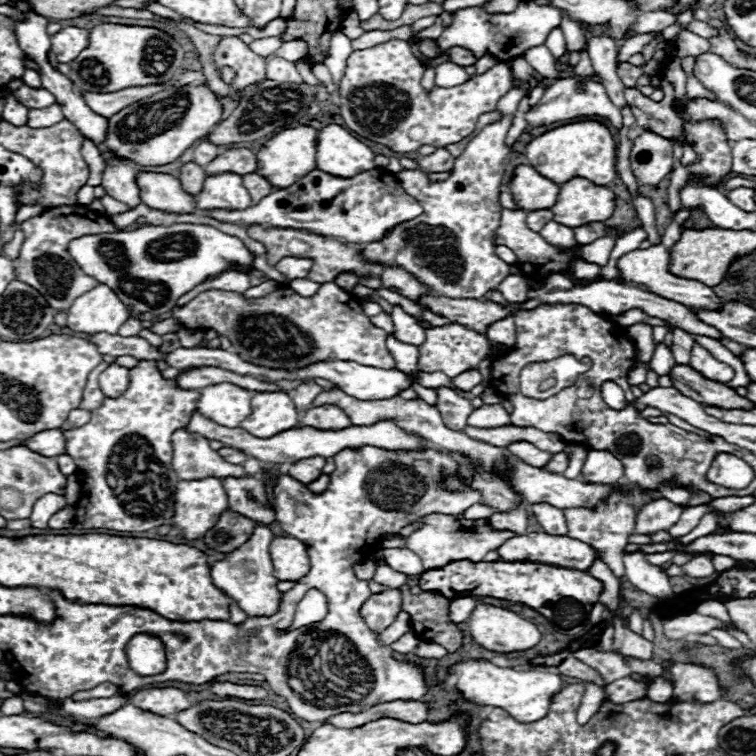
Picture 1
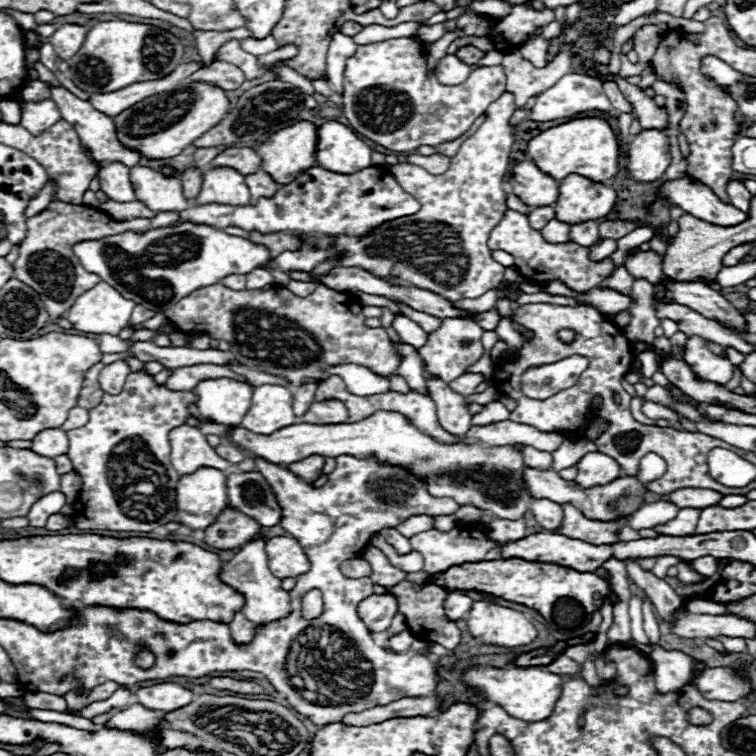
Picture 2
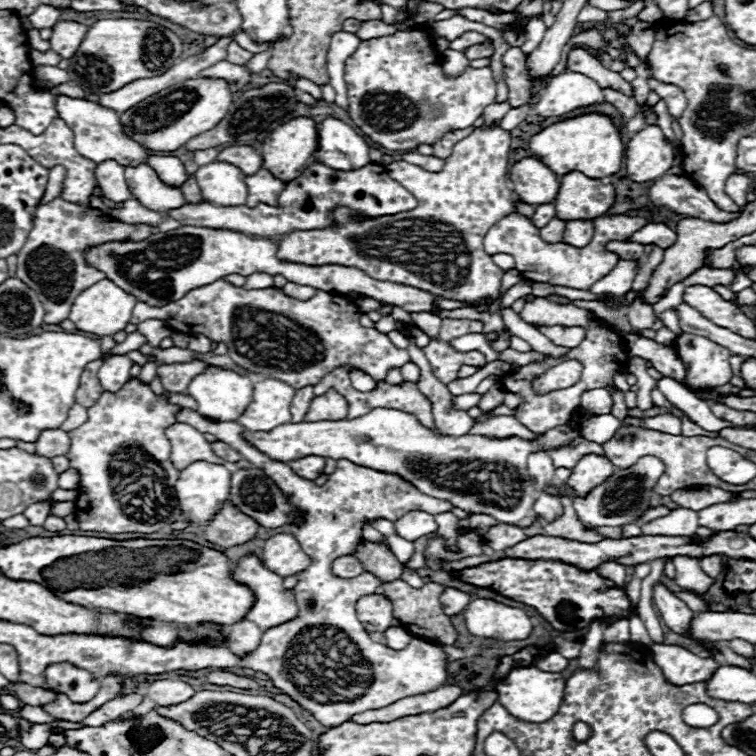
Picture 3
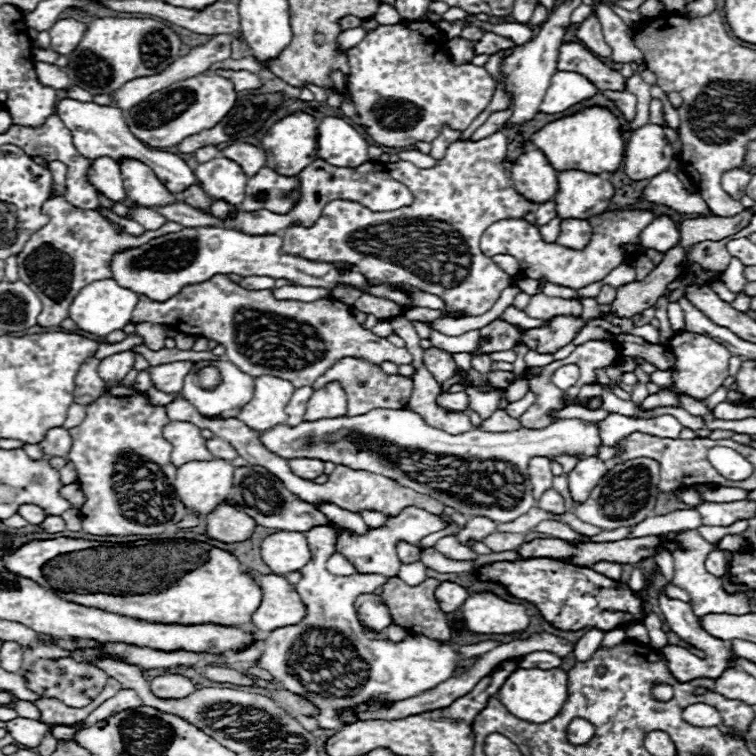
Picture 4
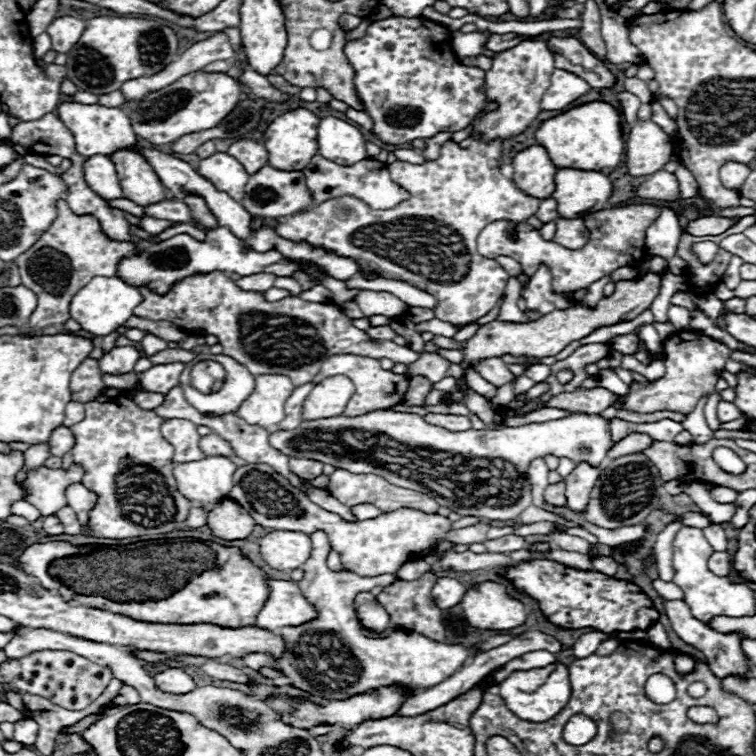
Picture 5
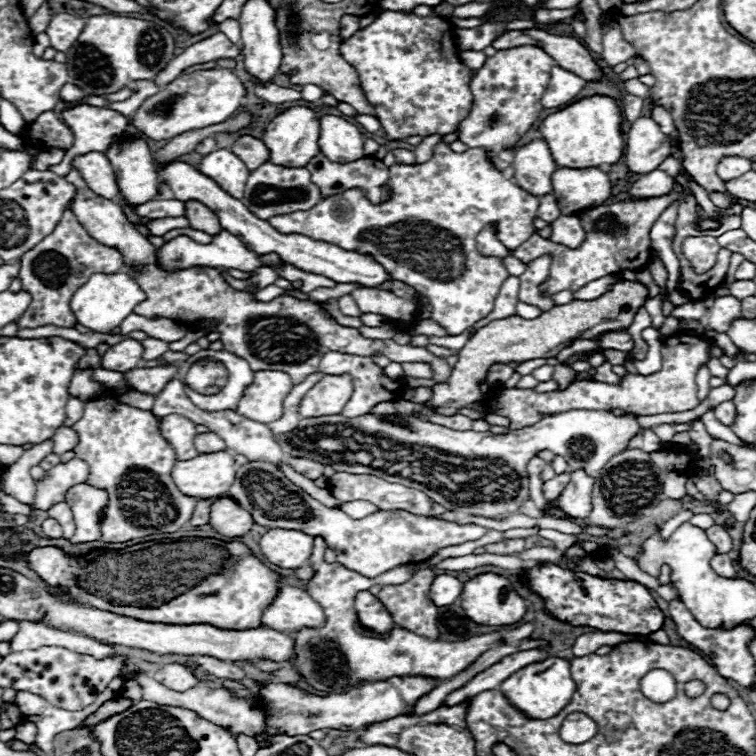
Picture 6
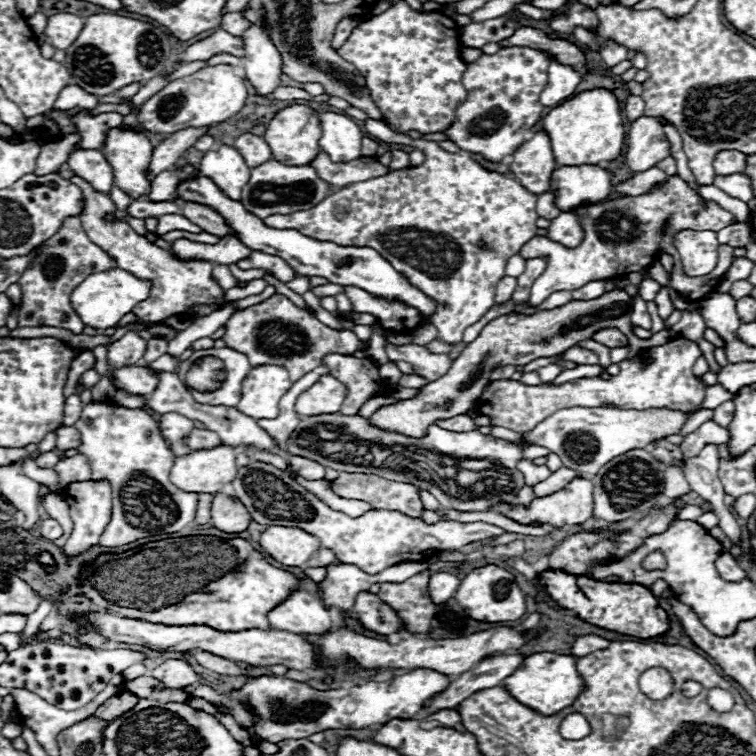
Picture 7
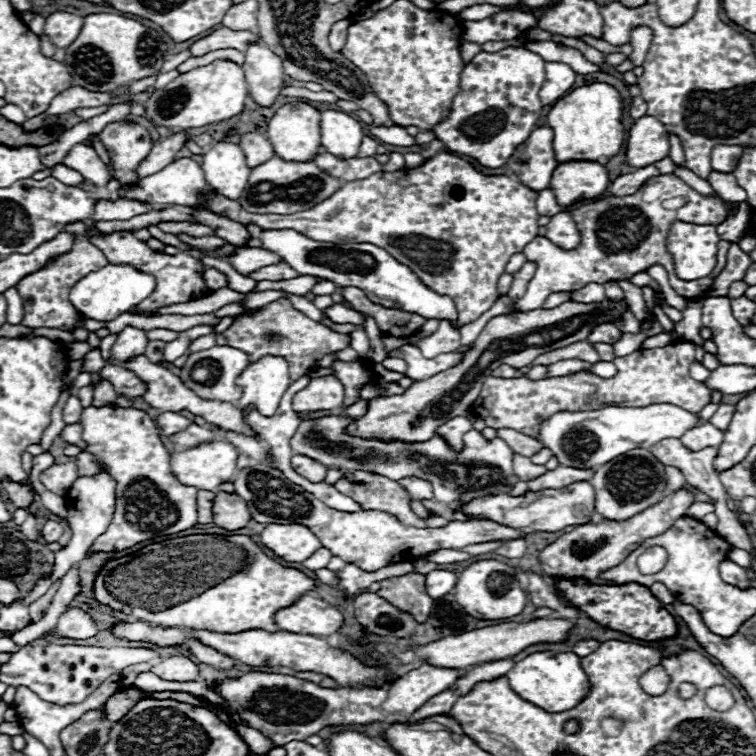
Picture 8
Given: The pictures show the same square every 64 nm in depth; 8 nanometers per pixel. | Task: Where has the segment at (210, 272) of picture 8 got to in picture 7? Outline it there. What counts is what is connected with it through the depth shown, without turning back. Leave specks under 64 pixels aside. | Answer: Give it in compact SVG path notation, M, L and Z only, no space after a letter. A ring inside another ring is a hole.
M214 265L212 277L216 282L218 282L218 286L220 286L220 288L224 288L224 290L237 287L238 285L237 279L231 274L228 266L226 265Z

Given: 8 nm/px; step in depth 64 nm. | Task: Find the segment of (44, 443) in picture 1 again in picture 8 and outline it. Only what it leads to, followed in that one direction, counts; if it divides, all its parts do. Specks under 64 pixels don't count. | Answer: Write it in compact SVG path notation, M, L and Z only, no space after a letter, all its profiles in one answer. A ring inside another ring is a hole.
M76 422L72 426L64 426L60 436L66 440L66 444L80 446L80 442L82 442L82 426L80 426L80 422Z

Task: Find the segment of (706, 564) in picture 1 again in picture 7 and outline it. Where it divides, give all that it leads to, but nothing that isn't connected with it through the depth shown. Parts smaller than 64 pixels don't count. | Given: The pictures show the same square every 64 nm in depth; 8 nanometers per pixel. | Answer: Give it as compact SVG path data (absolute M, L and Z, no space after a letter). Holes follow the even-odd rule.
M728 552L716 560L716 570L728 582L740 582L746 578L746 572L738 566L738 562Z

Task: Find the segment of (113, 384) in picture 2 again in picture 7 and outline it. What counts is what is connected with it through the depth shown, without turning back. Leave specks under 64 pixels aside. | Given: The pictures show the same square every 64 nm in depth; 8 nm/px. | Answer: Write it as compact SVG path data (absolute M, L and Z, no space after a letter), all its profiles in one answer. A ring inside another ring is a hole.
M128 330L120 340L108 346L108 364L112 368L134 366L140 362L146 350L146 340L136 334L136 330Z

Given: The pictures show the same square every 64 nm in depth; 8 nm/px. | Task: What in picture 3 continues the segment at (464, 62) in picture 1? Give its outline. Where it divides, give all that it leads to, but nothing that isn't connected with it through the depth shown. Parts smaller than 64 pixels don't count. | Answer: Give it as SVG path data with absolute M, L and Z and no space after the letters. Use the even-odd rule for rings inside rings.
M486 40L484 44L474 44L470 48L466 48L466 54L470 60L478 60L478 58L488 58L492 56L494 52L494 46L492 46L492 40Z

